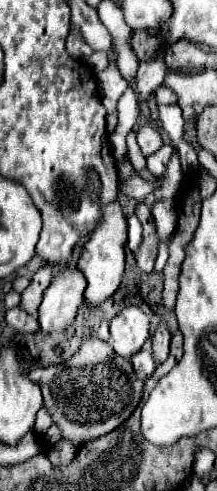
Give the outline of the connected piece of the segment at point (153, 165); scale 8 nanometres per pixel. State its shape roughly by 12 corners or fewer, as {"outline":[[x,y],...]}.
{"outline":[[162,145],[150,155],[148,171],[160,177],[166,171],[170,157],[174,155],[172,145]]}

